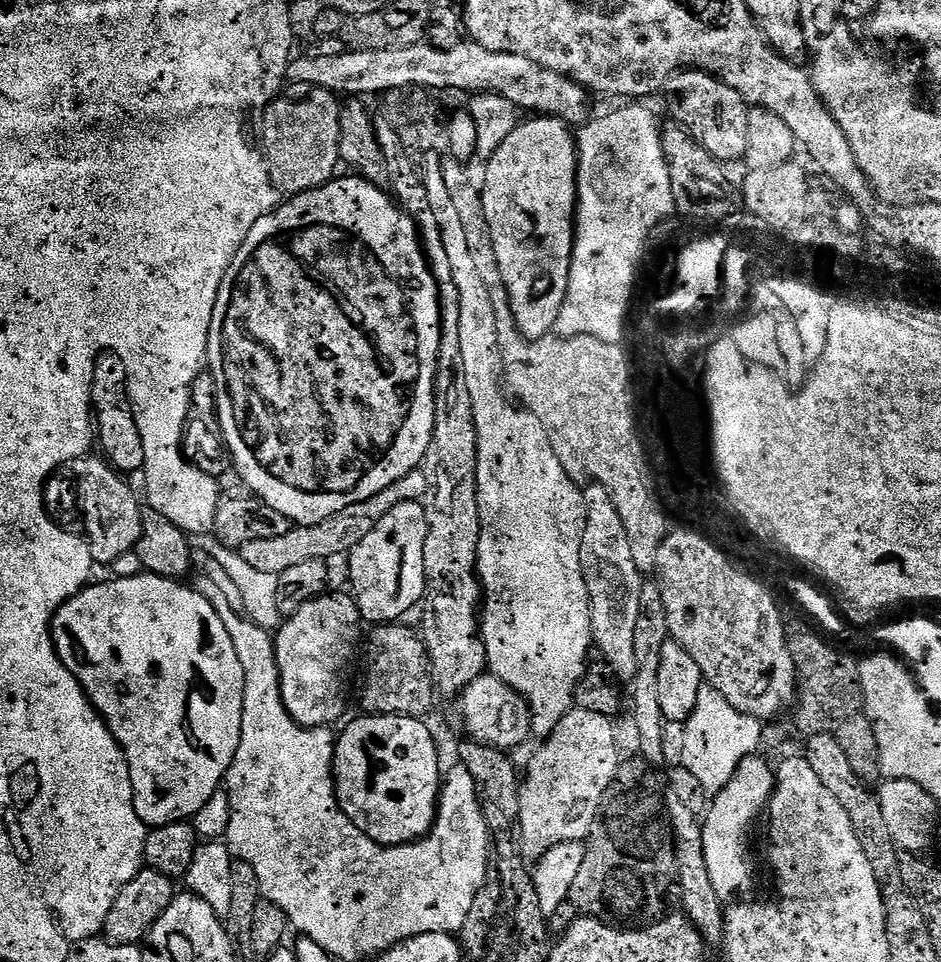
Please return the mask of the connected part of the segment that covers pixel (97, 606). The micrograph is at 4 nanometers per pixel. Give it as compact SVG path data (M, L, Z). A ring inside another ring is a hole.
M141 574L134 577L126 577L124 579L112 578L109 584L100 584L89 586L71 600L68 600L56 611L55 616L52 617L52 641L56 647L56 653L61 662L66 666L66 670L70 670L70 674L74 674L74 678L82 686L84 695L88 698L88 703L92 705L100 714L100 719L108 725L108 729L112 731L112 737L120 743L120 748L124 752L124 757L128 763L130 770L130 782L134 790L134 810L138 814L138 818L142 818L142 822L149 829L161 828L167 824L179 824L181 822L191 821L193 816L198 814L198 810L202 810L202 806L206 806L206 802L210 802L210 798L214 798L214 794L221 791L222 785L225 783L230 766L234 762L234 754L238 754L238 742L242 738L242 698L244 697L244 675L242 674L242 662L238 662L238 650L234 648L234 642L230 638L230 634L226 630L226 626L222 626L222 619L219 618L215 612L215 608L211 606L210 602L202 597L202 595L195 593L187 583L177 582L175 579L168 579L162 576L155 576L151 574Z

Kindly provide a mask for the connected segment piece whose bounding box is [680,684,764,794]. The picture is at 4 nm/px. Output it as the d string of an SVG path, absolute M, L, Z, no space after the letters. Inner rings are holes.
M707 684L701 685L695 709L686 720L686 732L682 742L681 765L697 777L708 794L720 792L729 784L737 766L747 756L755 753L755 748L763 739L763 725L750 715L734 710L722 694Z

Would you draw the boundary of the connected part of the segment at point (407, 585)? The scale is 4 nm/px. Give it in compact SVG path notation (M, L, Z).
M406 501L394 506L374 526L366 538L348 552L350 592L356 609L369 625L383 626L399 621L424 598L424 563L422 546L426 546L426 514L423 503Z

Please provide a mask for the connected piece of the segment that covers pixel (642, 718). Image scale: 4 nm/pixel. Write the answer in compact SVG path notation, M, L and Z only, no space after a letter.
M656 582L645 583L642 590L642 602L638 614L638 630L634 634L634 651L637 656L638 671L630 682L632 688L632 706L634 708L634 726L638 734L639 755L648 763L657 762L664 756L664 724L666 717L659 705L659 663L662 660L662 646L670 638L666 622L666 606L662 602L660 585Z

